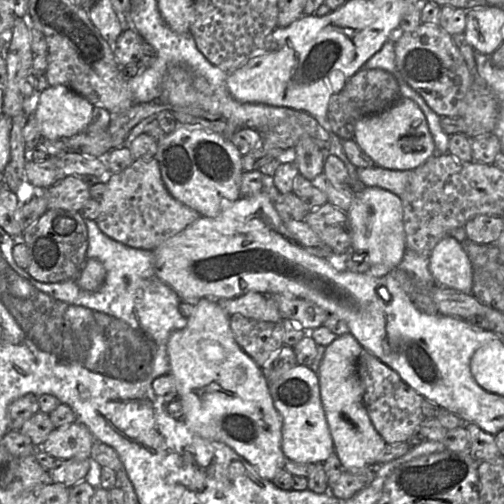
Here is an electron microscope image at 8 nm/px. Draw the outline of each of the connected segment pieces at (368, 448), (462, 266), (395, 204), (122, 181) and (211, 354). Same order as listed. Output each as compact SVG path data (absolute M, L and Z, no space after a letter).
M350 333L337 336L325 347L319 365L318 380L322 406L329 431L344 470L375 466L386 442L372 425L363 403L363 385L357 374L357 362L363 348Z
M452 236L443 238L435 246L429 270L437 285L472 294L472 264L462 245Z
M365 187L355 192L352 205L346 213L352 227L352 248L367 255L370 267L384 265L396 268L407 249L400 197L379 187Z
M153 157L134 160L125 170L111 175L95 222L113 240L133 248L154 250L199 217L201 215L196 210L171 196L163 182L159 163Z
M202 299L193 305L187 325L174 331L167 343L169 373L174 377L178 397L184 410L183 420L195 434L220 441L246 460L257 474L268 481L284 469L286 457L282 451L282 417L276 410L269 384L261 368L236 343L231 328L230 315L214 299Z

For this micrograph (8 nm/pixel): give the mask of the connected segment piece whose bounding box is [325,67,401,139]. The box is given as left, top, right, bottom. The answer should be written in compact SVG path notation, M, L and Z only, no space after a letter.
M362 67L337 94L331 97L325 124L328 130L333 132L333 135L341 139L351 139L357 121L384 111L400 97L398 82L391 73L378 68L366 69Z

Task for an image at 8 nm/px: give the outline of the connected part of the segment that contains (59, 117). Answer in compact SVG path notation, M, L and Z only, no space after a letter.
M49 86L36 96L35 116L43 138L66 140L92 121L93 104L72 89Z

